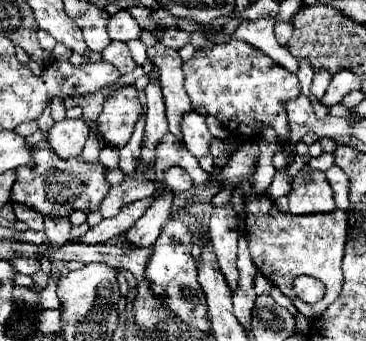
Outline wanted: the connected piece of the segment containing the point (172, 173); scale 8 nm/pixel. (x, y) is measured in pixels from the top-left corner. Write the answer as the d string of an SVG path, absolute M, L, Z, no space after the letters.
M173 166L173 168L169 168L169 170L163 174L163 182L165 182L167 186L171 186L173 190L177 190L177 192L189 190L189 188L193 186L191 176L189 176L181 166Z

